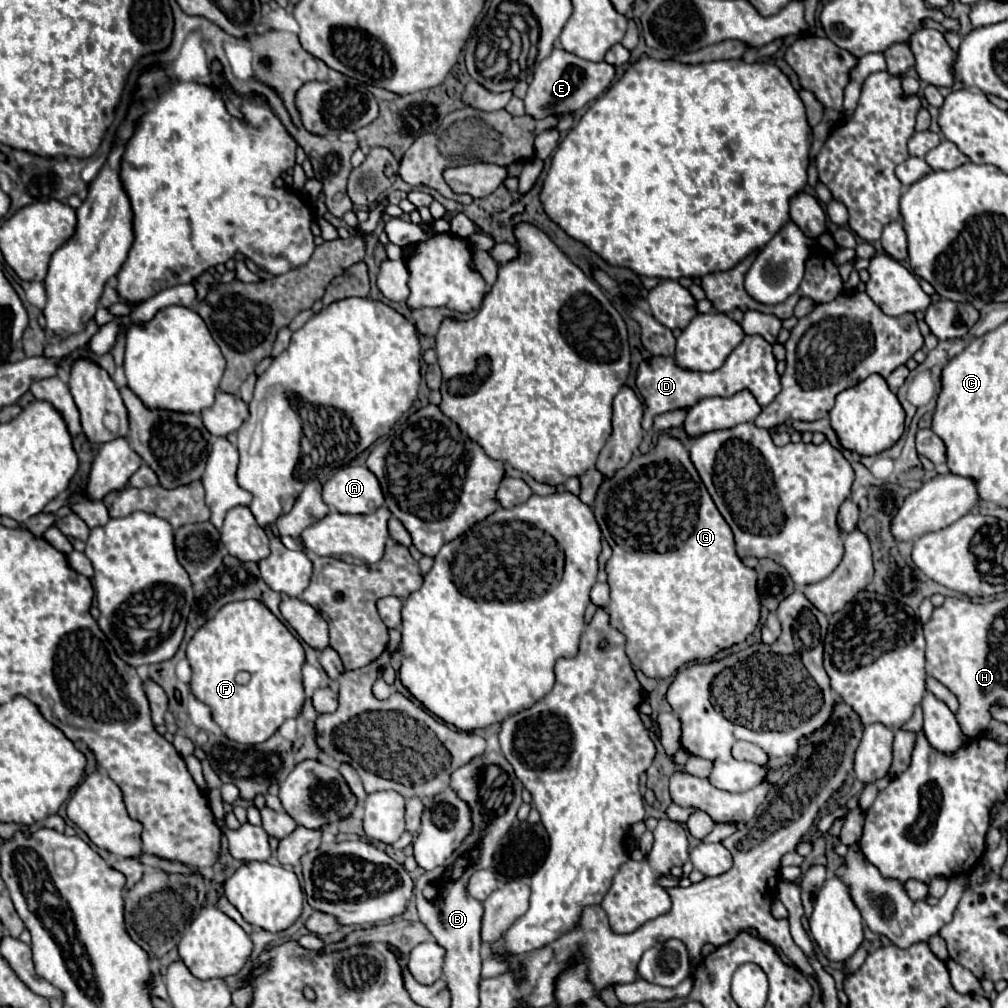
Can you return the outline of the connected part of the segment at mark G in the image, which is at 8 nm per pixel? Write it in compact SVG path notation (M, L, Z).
M659 434L657 444L641 454L633 454L633 460L629 460L629 464L625 468L619 468L613 476L603 478L603 484L597 490L597 496L593 500L593 514L595 520L601 528L601 536L607 540L607 544L611 546L613 554L605 564L605 572L607 572L607 584L609 584L609 604L607 604L607 612L609 612L609 624L613 628L617 628L623 636L625 636L625 652L631 660L631 664L635 668L639 668L645 676L649 678L671 678L681 666L695 662L695 660L705 660L705 658L713 658L717 652L743 642L759 624L759 596L757 596L757 574L755 570L747 568L741 558L735 552L735 540L733 540L733 532L729 528L729 524L723 520L723 516L719 514L717 506L713 504L705 484L701 482L701 478L697 476L697 470L693 468L693 462L689 460L689 450L685 448L685 444L679 438L673 438L671 434Z

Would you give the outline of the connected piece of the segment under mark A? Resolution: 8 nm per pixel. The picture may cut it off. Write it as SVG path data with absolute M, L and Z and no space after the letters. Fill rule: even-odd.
M347 466L323 484L323 502L341 514L369 514L383 506L383 492L367 466Z

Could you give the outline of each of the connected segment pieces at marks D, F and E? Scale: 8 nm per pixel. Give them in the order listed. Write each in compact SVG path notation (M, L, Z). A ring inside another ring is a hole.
M745 336L743 342L729 354L729 358L725 360L725 364L715 370L715 372L689 372L689 370L683 370L675 364L675 360L671 356L653 356L649 360L643 360L639 364L639 372L637 372L637 388L641 392L641 396L645 398L645 416L643 416L643 430L649 432L651 426L653 426L653 416L657 414L663 414L663 412L669 412L669 410L677 410L677 408L691 408L695 406L701 398L709 398L709 396L731 396L743 388L749 388L753 392L753 396L757 398L757 402L761 406L767 406L779 392L781 392L781 376L777 374L775 370L777 362L773 358L773 352L771 352L771 344L761 340L761 336Z
M241 600L225 604L209 624L201 626L187 646L187 660L191 664L191 692L213 712L213 720L221 726L225 736L241 744L259 744L277 732L287 718L297 718L303 702L301 668L305 664L305 650L289 628L265 608L259 600Z
M553 50L549 58L541 60L535 68L533 82L529 84L525 102L525 114L535 120L543 120L547 116L557 116L561 112L575 112L583 108L587 102L595 100L601 92L609 88L615 78L615 68L607 62L589 62L565 50Z

